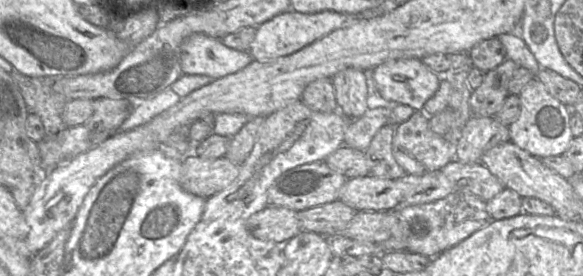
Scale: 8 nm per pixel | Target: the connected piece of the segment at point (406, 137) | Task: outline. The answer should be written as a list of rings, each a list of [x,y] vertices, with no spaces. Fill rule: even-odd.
[[[415,111],[409,120],[396,125],[392,152],[406,174],[420,176],[440,171],[445,165],[456,160],[456,142],[435,134],[429,127],[429,118],[423,111]]]

